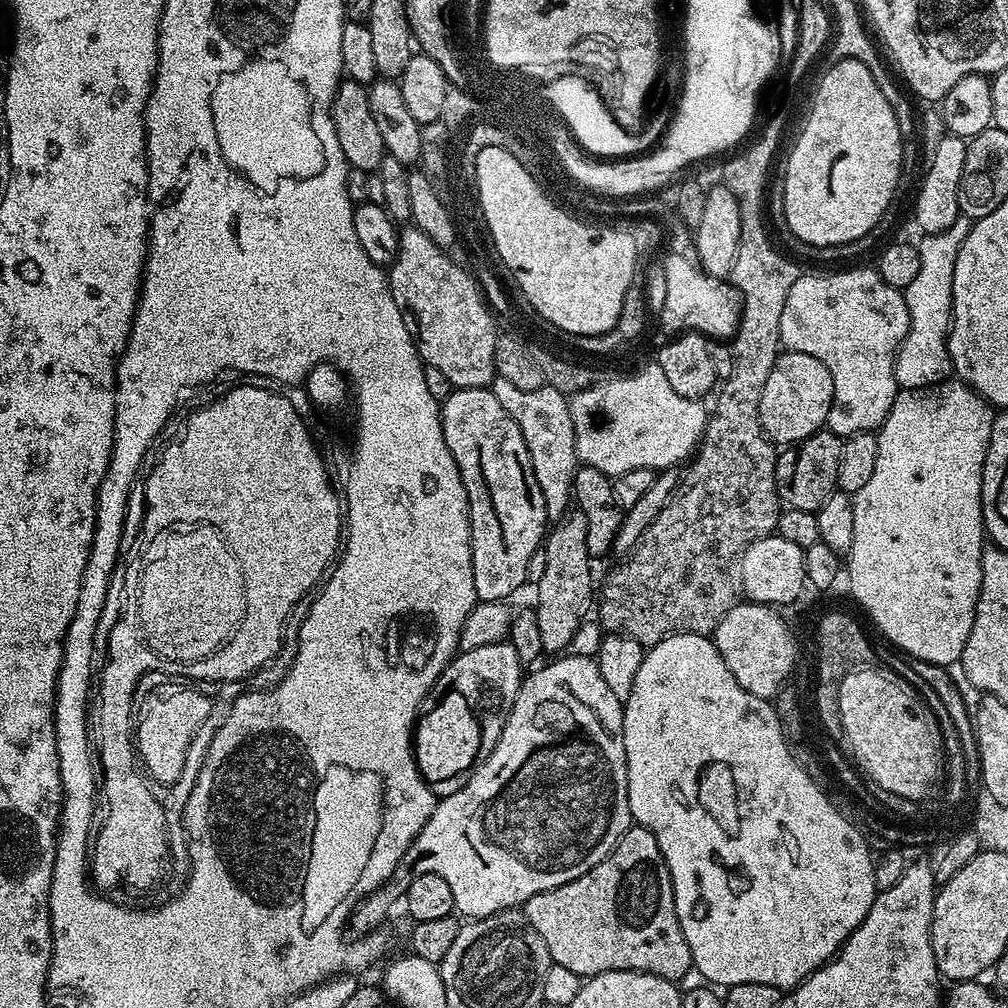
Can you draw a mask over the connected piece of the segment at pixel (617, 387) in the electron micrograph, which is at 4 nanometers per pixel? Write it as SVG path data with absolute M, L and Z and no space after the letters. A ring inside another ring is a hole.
M653 366L636 380L630 376L577 391L570 403L577 461L602 470L609 478L626 470L672 470L675 464L683 465L695 453L710 415L700 400L682 398L668 387L664 375Z

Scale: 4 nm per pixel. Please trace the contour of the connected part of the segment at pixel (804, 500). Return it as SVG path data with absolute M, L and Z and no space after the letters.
M821 430L801 440L799 444L785 447L776 457L776 492L780 495L781 505L816 513L826 502L826 498L830 498L833 492L837 491L838 458L842 458L843 445L841 437L835 436L833 432Z

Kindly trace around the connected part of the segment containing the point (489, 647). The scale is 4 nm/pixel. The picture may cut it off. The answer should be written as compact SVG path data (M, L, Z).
M510 642L487 644L486 646L478 646L469 652L460 652L455 657L454 664L455 667L473 668L476 671L476 676L468 676L461 682L461 679L456 679L451 672L445 672L439 676L435 686L424 697L421 709L436 712L448 698L452 698L452 696L462 698L468 712L470 712L470 716L472 716L472 720L474 720L474 724L480 724L481 753L490 753L494 750L494 746L498 746L498 738L502 738L506 718L514 706L516 696L520 693L522 665L518 654Z

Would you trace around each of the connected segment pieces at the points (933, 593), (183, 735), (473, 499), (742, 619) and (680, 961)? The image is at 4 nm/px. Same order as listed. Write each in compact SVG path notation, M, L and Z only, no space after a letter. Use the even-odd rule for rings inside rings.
M949 378L942 381L940 384L930 386L929 388L905 388L897 391L894 406L890 406L890 414L886 414L884 425L876 432L876 441L878 442L878 462L874 462L874 474L870 477L870 482L866 482L866 486L862 486L862 490L855 492L852 501L852 509L854 510L854 542L852 543L852 549L846 553L846 580L848 576L848 588L852 591L853 598L856 599L866 611L868 611L869 618L880 627L881 634L884 635L890 643L897 644L902 651L908 652L907 655L909 657L925 660L926 663L934 663L943 666L951 666L950 664L955 665L957 661L959 661L962 650L966 646L966 638L970 638L970 630L974 626L974 614L976 613L978 594L980 593L980 587L982 586L982 562L980 560L984 557L984 549L986 547L986 533L984 530L984 519L982 518L982 466L984 465L986 450L988 449L988 443L990 442L990 430L992 429L993 415L994 409L992 405L989 404L987 400L983 400L980 395L970 387L970 385L965 384L964 381L959 378Z
M187 683L160 684L138 704L138 719L134 724L134 747L143 771L153 781L171 786L180 779L182 766L190 759L192 739L212 712L212 704L204 692L187 688Z
M491 387L453 390L441 403L440 421L446 446L450 454L454 454L462 486L466 486L468 516L475 525L472 530L472 573L477 601L507 601L508 596L514 595L523 584L529 583L528 563L536 552L541 551L550 524L542 490L538 490L538 478L534 478L534 466L530 466L530 454L526 450L522 430L518 430L514 418L502 410Z
M737 602L729 611L731 616L728 616L724 623L718 622L714 633L714 643L718 654L724 659L730 674L734 674L742 690L769 701L769 692L776 688L792 662L792 642L787 638L784 625L776 620L775 607Z
M633 826L624 832L620 841L610 850L610 854L606 858L602 858L602 862L598 862L598 866L586 870L586 874L582 874L582 878L578 878L574 882L566 882L554 890L534 894L534 898L530 898L523 904L522 915L528 920L528 925L536 931L538 938L542 938L542 942L546 942L546 950L550 954L552 963L566 966L566 970L574 970L574 974L578 974L582 978L591 978L603 972L649 972L662 977L663 980L680 982L687 972L693 971L690 946L686 942L686 934L682 934L682 926L678 922L678 914L674 906L674 886L670 878L668 863L658 846L658 838L654 838L654 834L650 830L639 826Z

